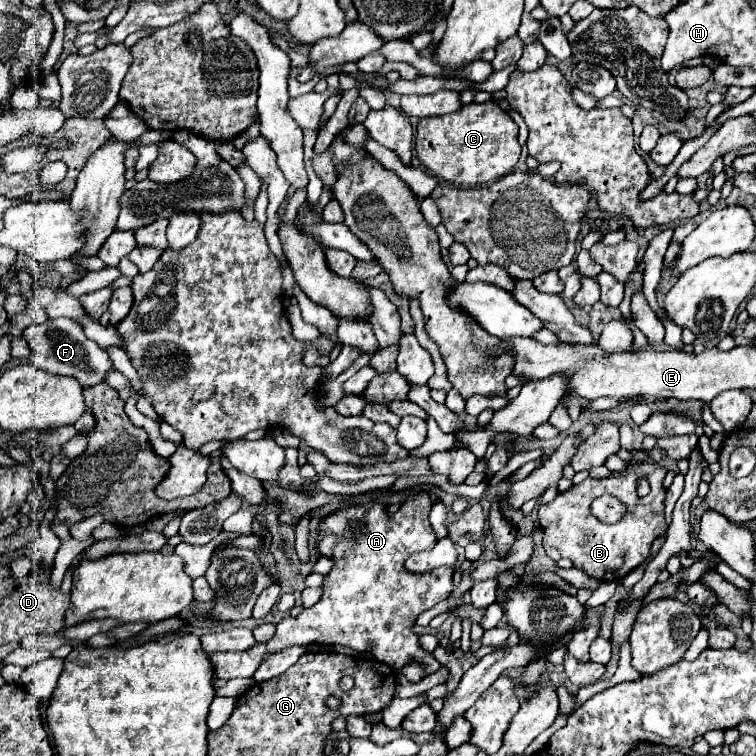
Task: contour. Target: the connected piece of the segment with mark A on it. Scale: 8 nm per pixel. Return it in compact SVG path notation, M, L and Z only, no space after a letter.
M417 492L413 498L403 502L403 506L393 516L389 516L381 504L371 502L371 504L367 504L367 508L359 504L359 506L353 506L353 510L339 510L337 514L325 518L321 522L321 532L319 532L319 552L323 556L333 558L335 566L329 574L325 574L325 582L323 582L325 590L323 590L321 600L317 604L313 604L311 608L305 608L297 617L285 616L283 620L279 620L275 636L267 644L255 644L253 648L249 648L245 652L207 654L209 662L215 670L215 676L225 678L225 680L251 678L255 674L255 670L259 668L265 654L279 652L289 646L303 646L303 644L343 644L343 646L349 646L357 652L367 650L375 660L389 664L397 672L401 672L411 660L423 664L425 676L437 672L441 668L441 664L435 660L433 654L429 654L425 648L421 648L419 636L411 628L421 612L433 608L435 604L439 604L441 600L447 600L451 596L453 568L441 566L441 568L427 570L423 574L411 574L403 566L403 562L409 554L415 554L421 550L431 550L437 542L435 532L429 524L429 506L433 506L431 498L425 492Z

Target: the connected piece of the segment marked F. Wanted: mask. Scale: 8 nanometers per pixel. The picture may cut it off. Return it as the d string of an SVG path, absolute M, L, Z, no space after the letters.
M49 318L43 324L33 324L25 330L25 340L29 342L31 350L33 350L33 364L47 370L47 372L55 372L61 376L73 376L77 378L83 386L93 386L103 382L103 376L113 370L113 362L109 360L109 354L101 348L97 348L97 344L93 344L85 334L83 328L69 320L69 318Z

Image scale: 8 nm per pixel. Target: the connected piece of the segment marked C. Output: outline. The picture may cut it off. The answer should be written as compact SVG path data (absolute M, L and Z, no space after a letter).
M473 102L445 116L421 118L417 126L415 150L423 166L437 178L455 186L479 186L489 180L503 178L513 170L521 156L517 134L519 126L495 102Z

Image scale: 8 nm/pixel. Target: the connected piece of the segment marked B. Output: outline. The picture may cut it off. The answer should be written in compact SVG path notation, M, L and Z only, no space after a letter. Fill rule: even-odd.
M631 464L627 472L623 474L613 474L611 478L605 478L605 480L599 480L599 478L587 478L583 480L581 484L573 484L567 492L559 494L553 502L549 504L541 504L539 506L539 526L543 528L543 548L547 552L549 558L553 560L559 560L559 558L569 558L573 562L575 568L583 570L585 574L601 580L601 582L619 582L625 574L629 574L631 570L635 570L637 566L641 566L649 556L651 556L651 544L665 534L667 530L667 520L665 520L665 506L663 506L663 500L665 500L665 488L663 488L663 476L667 474L667 470L659 464ZM645 476L649 478L649 484L651 484L651 492L649 496L645 498L639 498L637 496L637 480ZM601 494L613 494L617 496L623 506L627 508L623 518L617 522L617 524L603 524L599 522L593 514L591 514L591 502L595 498L599 498Z

